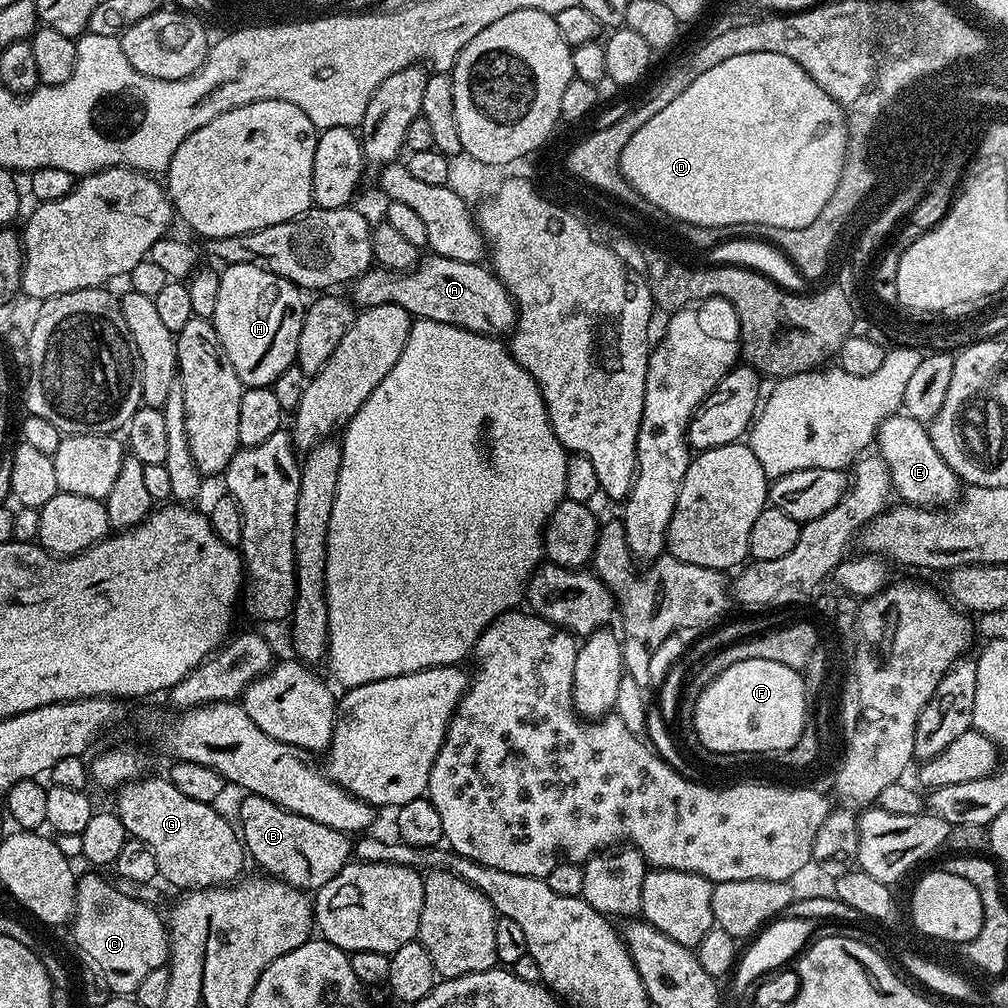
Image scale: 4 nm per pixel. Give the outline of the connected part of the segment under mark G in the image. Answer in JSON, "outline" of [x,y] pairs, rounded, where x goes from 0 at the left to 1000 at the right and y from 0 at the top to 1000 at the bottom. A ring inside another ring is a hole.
{"outline":[[[162,769],[130,774],[114,787],[115,811],[128,830],[145,835],[157,855],[158,872],[178,883],[213,881],[239,872],[244,842],[235,822],[209,798],[185,792]]]}

